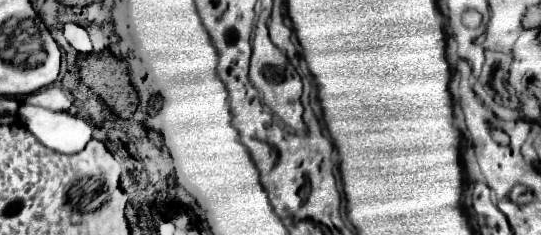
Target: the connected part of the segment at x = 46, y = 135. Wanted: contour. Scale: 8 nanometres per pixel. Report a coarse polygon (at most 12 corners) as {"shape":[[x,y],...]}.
{"shape":[[19,105],[23,125],[57,153],[91,139],[85,119]]}

